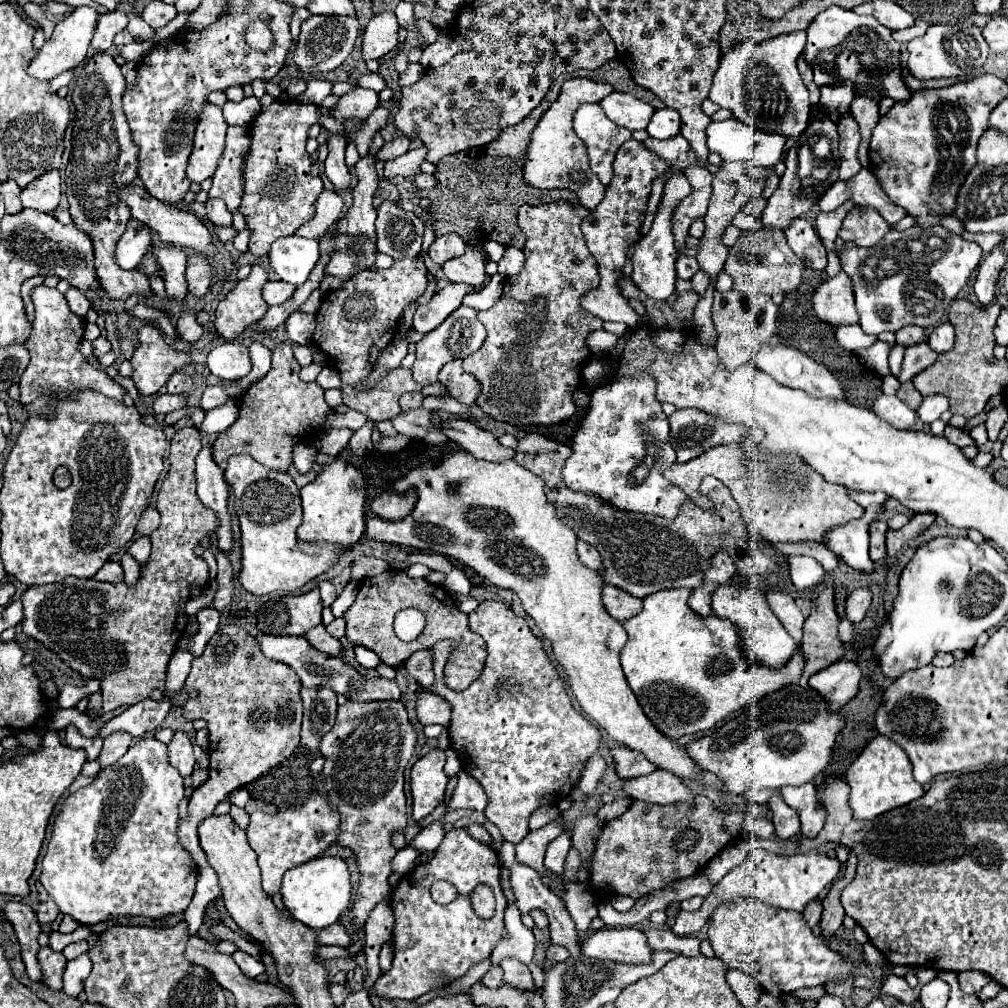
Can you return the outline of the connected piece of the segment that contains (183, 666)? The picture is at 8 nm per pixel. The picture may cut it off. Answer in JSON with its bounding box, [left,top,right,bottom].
[166,649,194,693]

